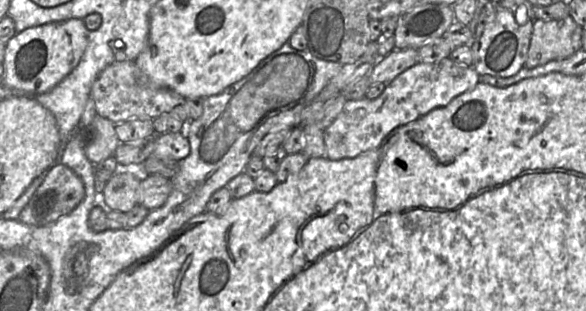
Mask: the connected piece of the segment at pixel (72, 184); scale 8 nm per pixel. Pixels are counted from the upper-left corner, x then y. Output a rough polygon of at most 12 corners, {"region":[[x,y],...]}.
{"region":[[55,164],[18,221],[50,225],[84,196],[82,179]]}

